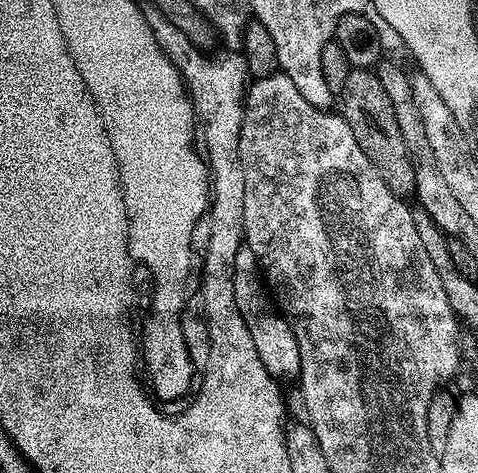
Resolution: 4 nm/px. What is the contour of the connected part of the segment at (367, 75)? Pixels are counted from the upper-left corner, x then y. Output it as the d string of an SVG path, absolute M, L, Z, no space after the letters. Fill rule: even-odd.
M352 69L346 79L346 87L338 94L338 105L346 123L354 131L354 139L358 139L358 147L366 151L366 159L374 163L378 175L399 197L407 198L415 194L414 166L410 163L406 143L402 143L402 131L398 131L398 119L394 119L394 107L390 103L390 95L382 88L382 83L372 69Z

